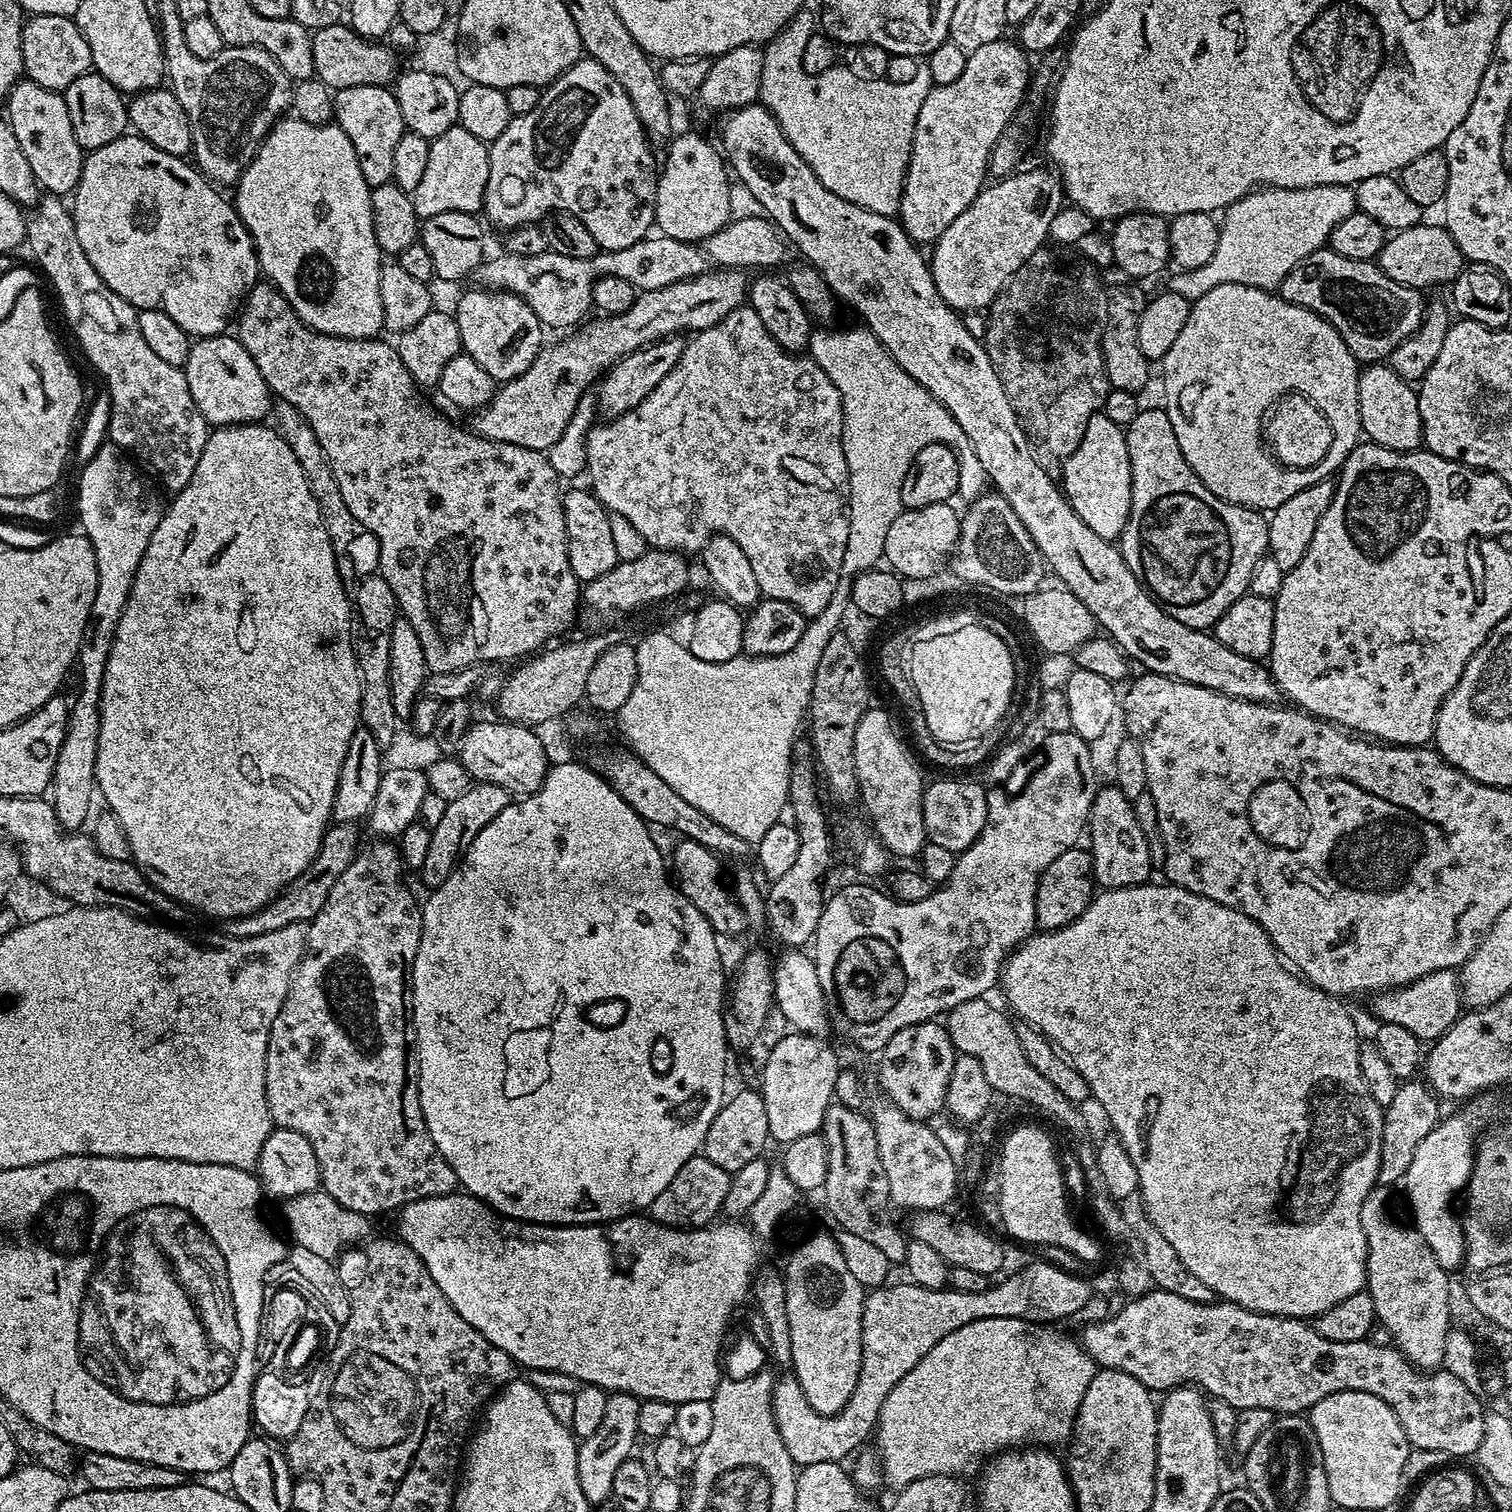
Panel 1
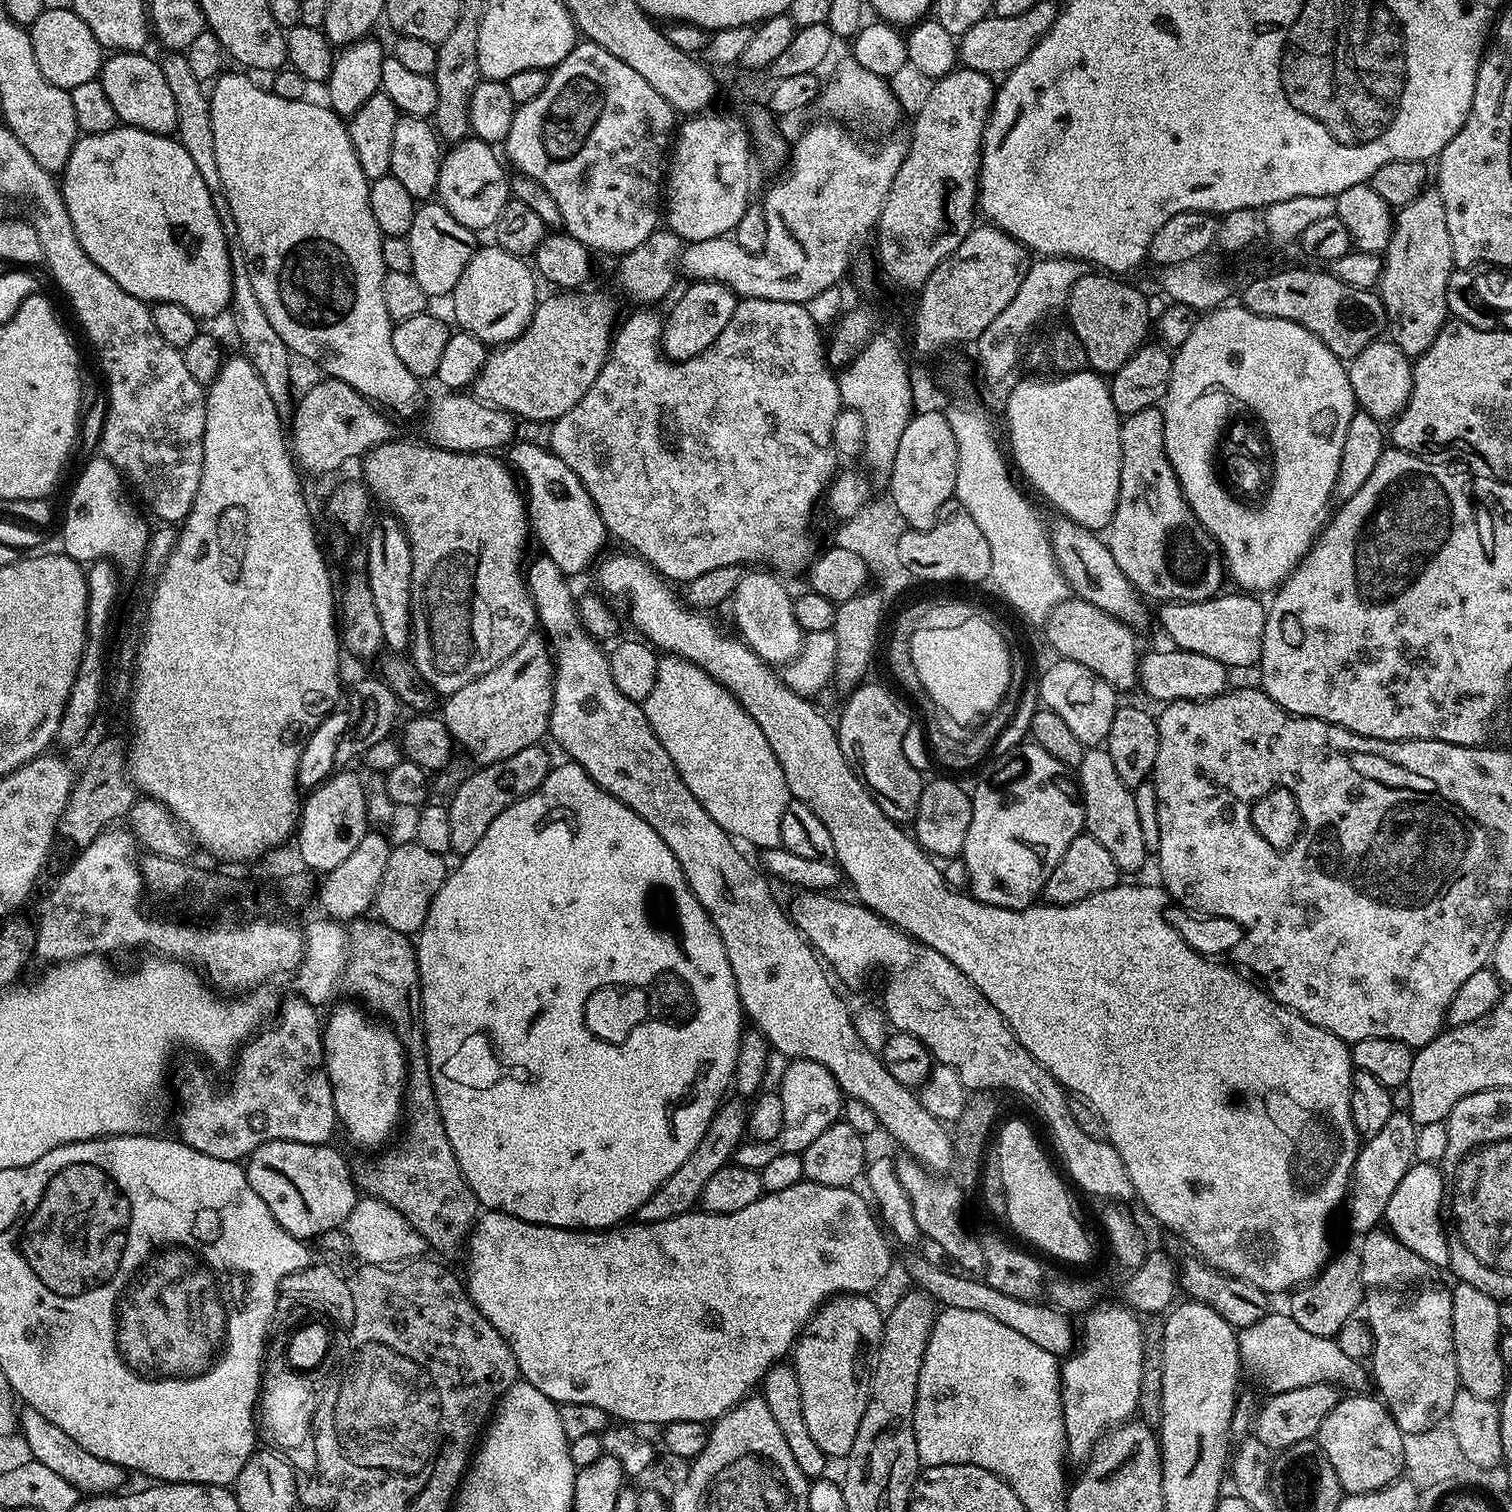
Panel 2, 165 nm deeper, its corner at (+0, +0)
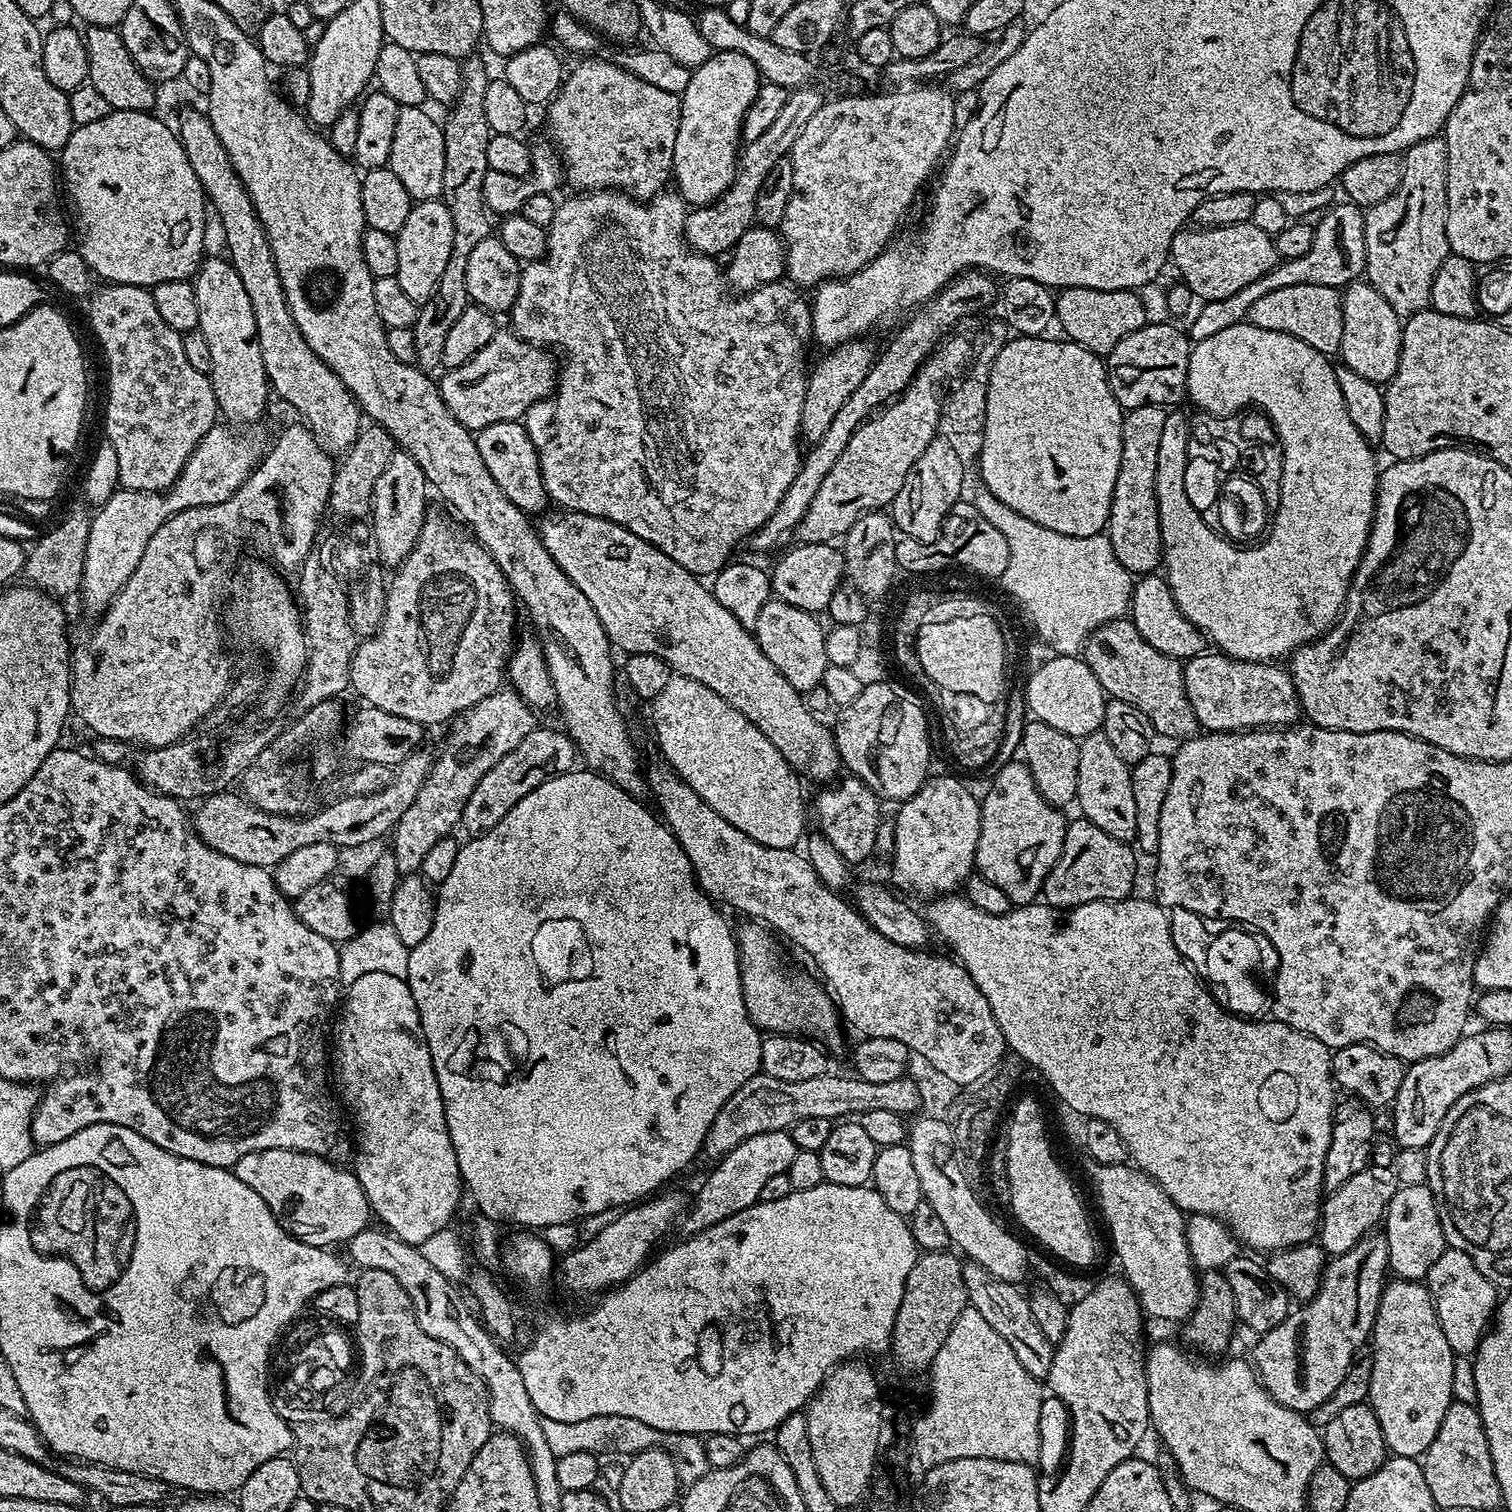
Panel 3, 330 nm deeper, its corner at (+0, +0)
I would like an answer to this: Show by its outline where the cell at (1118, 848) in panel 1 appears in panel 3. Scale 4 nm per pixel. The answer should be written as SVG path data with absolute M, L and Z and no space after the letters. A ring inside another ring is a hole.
M1103 730L1091 732L1080 740L1078 750L1078 790L1075 803L1080 804L1079 815L1089 820L1098 830L1110 834L1110 838L1118 838L1125 842L1135 841L1138 830L1138 818L1134 807L1134 786L1130 765L1110 746L1110 738L1106 738Z

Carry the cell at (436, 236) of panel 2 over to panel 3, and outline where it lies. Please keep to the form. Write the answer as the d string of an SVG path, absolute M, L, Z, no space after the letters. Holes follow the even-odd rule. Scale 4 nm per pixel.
M421 200L413 203L406 218L406 226L402 226L395 238L398 242L398 270L395 274L398 286L402 286L407 296L417 302L431 299L439 284L442 270L446 269L454 241L454 223L444 201Z

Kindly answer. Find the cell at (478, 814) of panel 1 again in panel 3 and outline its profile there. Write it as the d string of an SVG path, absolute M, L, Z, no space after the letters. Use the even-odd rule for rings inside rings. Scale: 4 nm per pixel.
M537 726L533 732L526 734L526 738L522 738L522 742L518 742L518 746L514 746L514 750L510 750L510 754L506 754L506 758L502 758L502 762L482 774L482 782L474 786L474 794L466 798L466 810L462 810L460 819L462 828L468 831L469 837L494 830L494 826L498 826L498 822L502 822L502 818L506 818L506 814L510 814L510 810L514 810L514 806L530 794L530 790L542 786L542 782L552 776L573 771L577 764L576 746L567 732Z

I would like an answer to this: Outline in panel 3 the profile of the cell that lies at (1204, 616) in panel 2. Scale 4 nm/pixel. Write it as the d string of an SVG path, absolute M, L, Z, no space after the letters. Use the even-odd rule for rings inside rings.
M1144 574L1133 583L1130 619L1138 634L1142 634L1142 638L1146 638L1154 650L1171 656L1173 660L1187 662L1205 651L1205 633L1198 631L1194 622L1180 613L1180 607L1174 602L1170 586L1163 575Z

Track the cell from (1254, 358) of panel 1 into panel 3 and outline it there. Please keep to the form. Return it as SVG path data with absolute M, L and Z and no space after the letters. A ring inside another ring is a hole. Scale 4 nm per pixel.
M1241 322L1235 324L1234 326L1226 326L1226 330L1218 330L1218 334L1214 334L1211 338L1206 338L1205 340L1197 340L1192 344L1192 353L1190 354L1190 366L1188 367L1188 395L1187 399L1189 401L1193 400L1197 405L1195 406L1199 411L1208 412L1211 416L1235 416L1241 411L1245 406L1252 405L1255 406L1259 411L1263 412L1265 416L1268 417L1272 422L1273 428L1280 436L1280 446L1284 453L1284 480L1280 483L1280 509L1276 511L1276 518L1274 523L1271 525L1270 531L1267 533L1266 539L1263 542L1265 544L1257 543L1255 546L1237 546L1233 541L1223 537L1219 532L1216 532L1209 526L1205 520L1200 517L1200 512L1194 508L1190 502L1190 498L1186 498L1186 486L1184 485L1184 465L1186 463L1186 420L1182 417L1176 416L1176 414L1170 414L1166 418L1166 427L1162 429L1162 438L1158 442L1158 466L1156 467L1156 501L1158 502L1158 522L1160 523L1160 533L1162 534L1162 546L1164 547L1162 553L1162 572L1166 577L1168 585L1174 586L1172 594L1178 594L1182 598L1182 606L1180 608L1180 613L1185 616L1190 622L1194 622L1194 626L1198 631L1205 633L1209 641L1212 640L1217 649L1223 652L1225 656L1230 656L1234 660L1249 660L1250 662L1256 662L1258 664L1263 664L1265 662L1276 662L1281 658L1279 656L1284 656L1284 658L1291 657L1292 653L1296 649L1303 646L1303 644L1311 644L1312 641L1320 639L1325 632L1329 631L1339 621L1342 613L1345 611L1348 594L1352 586L1352 579L1356 576L1356 571L1360 565L1360 560L1364 556L1364 551L1368 545L1368 535L1372 529L1372 519L1376 513L1376 494L1378 491L1378 467L1376 468L1376 456L1372 453L1373 445L1368 441L1368 439L1362 435L1358 430L1358 426L1354 426L1354 422L1350 422L1350 414L1346 414L1346 402L1342 398L1342 390L1338 386L1338 378L1336 377L1336 368L1333 361L1329 357L1324 356L1318 350L1314 350L1314 346L1306 346L1306 342L1302 342L1298 338L1294 338L1290 334L1282 334L1278 330L1262 330L1258 326L1247 322Z

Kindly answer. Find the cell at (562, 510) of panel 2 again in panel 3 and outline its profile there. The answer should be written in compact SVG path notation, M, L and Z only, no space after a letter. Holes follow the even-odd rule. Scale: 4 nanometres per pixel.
M520 420L494 422L494 426L486 426L481 432L475 433L475 437L478 454L482 454L482 462L486 462L486 470L490 470L494 482L498 482L498 486L502 486L502 494L506 494L506 498L510 498L510 502L514 502L514 506L518 506L523 512L535 514L535 512L541 511L540 513L543 513L545 511L543 508L549 507L550 501L548 492L544 489L544 479L540 469L540 455L534 446L534 442L530 442L523 423Z

